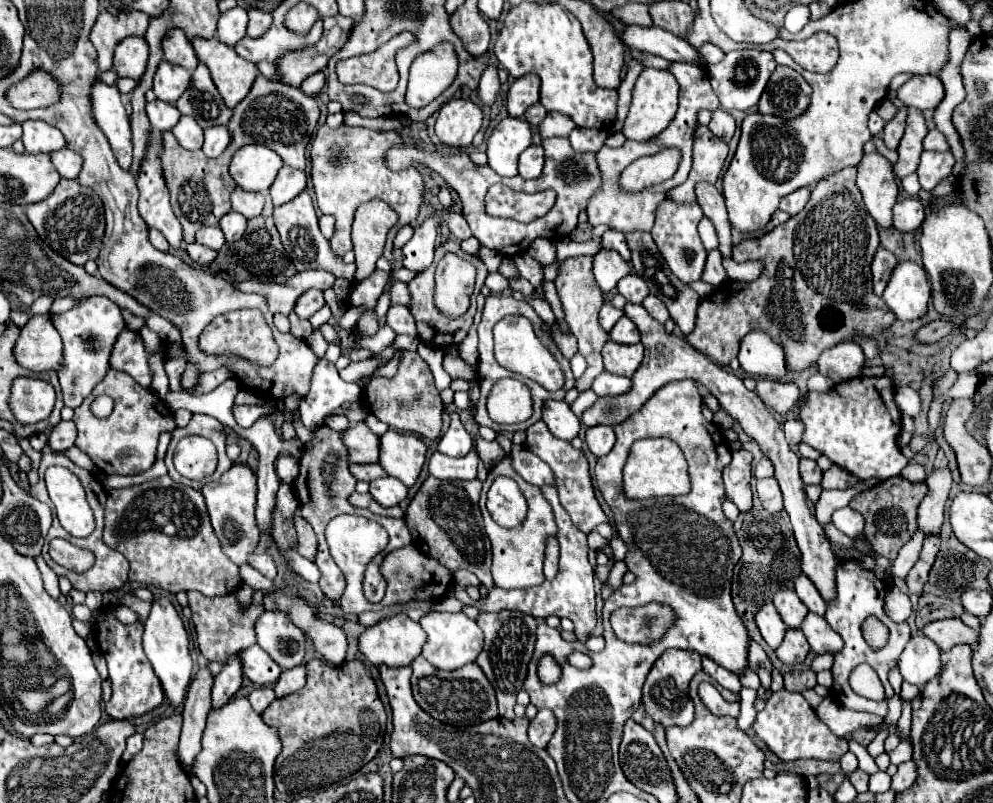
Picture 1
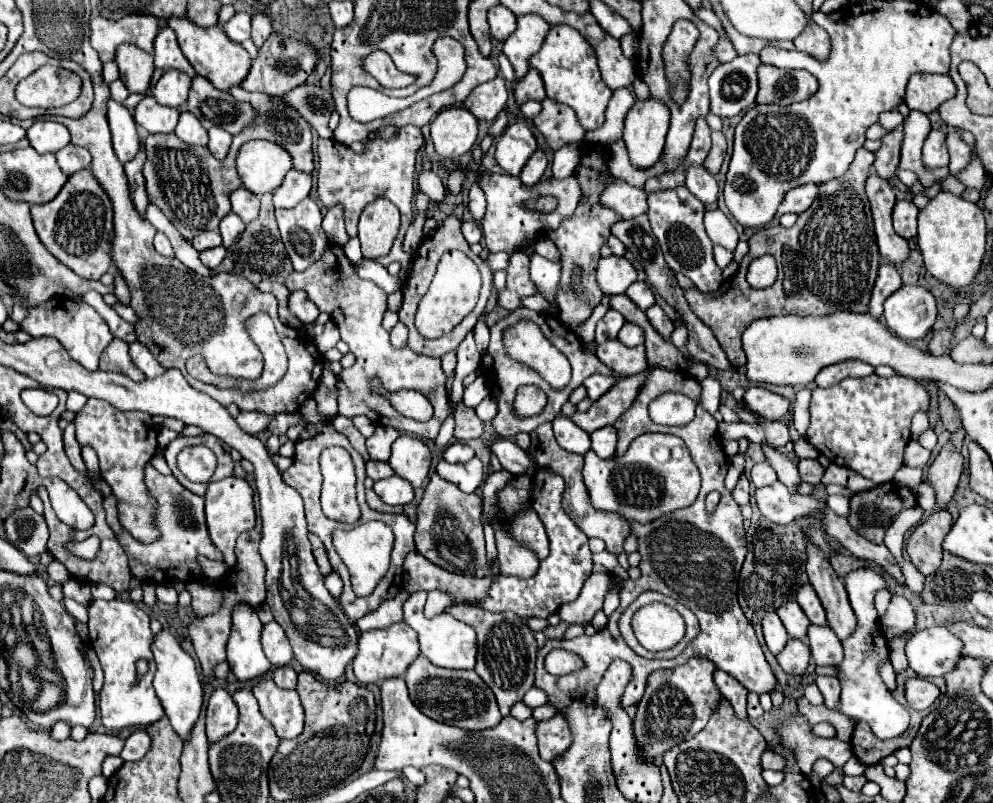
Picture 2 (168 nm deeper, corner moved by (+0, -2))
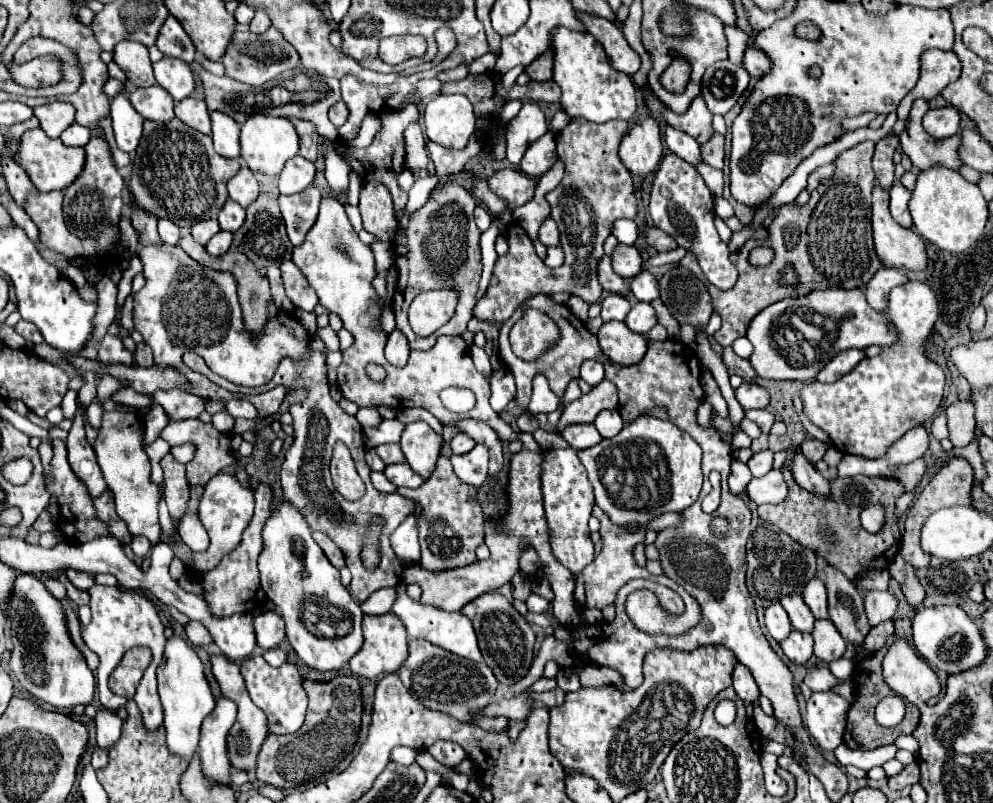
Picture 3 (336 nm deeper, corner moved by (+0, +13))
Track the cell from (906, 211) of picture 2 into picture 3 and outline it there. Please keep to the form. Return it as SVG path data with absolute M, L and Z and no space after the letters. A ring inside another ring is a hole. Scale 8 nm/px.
M902 183L892 185L892 189L890 189L890 213L896 219L896 223L900 223L902 227L912 227L912 217L908 211L910 197L912 197L912 193Z

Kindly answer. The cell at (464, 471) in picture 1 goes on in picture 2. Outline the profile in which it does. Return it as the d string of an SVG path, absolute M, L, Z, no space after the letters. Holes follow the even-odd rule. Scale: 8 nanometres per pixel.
M472 458L466 464L448 464L448 462L440 460L438 466L436 466L436 472L444 480L450 480L452 484L456 484L466 494L476 492L482 486L482 482L484 482L482 462L478 458Z

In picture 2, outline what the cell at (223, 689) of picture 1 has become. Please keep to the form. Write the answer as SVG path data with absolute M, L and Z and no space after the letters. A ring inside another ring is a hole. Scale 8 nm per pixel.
M214 690L206 706L206 736L208 744L222 740L238 726L238 708L226 690Z

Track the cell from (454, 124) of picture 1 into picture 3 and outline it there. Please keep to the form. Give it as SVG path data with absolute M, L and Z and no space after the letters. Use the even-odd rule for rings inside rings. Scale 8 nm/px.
M438 95L426 105L424 123L430 141L450 149L462 149L474 133L476 113L464 95Z

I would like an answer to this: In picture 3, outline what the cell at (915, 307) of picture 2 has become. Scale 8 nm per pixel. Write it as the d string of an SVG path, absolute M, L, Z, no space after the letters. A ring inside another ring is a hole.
M908 281L906 285L894 287L890 293L888 313L892 317L892 325L898 331L898 341L894 347L886 347L878 357L862 359L850 373L842 375L834 383L820 383L820 381L808 381L800 395L804 401L804 411L810 417L810 421L828 433L832 445L848 455L860 455L866 459L882 459L886 457L890 445L898 441L908 429L924 425L934 417L934 413L940 407L942 393L944 393L944 373L942 369L926 359L924 349L928 335L936 323L938 317L938 299L928 283L924 281Z

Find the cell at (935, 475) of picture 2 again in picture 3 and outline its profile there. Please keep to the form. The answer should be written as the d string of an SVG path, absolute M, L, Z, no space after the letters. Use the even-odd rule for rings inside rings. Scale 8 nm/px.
M956 401L954 405L950 405L946 409L946 417L948 417L948 431L950 431L950 441L954 447L966 447L972 439L974 439L974 429L976 429L976 421L974 421L974 407L970 405L970 401Z

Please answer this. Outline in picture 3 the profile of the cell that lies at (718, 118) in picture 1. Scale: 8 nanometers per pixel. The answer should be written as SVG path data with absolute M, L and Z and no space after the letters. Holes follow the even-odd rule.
M714 133L714 137L702 145L702 157L704 157L704 163L708 163L710 167L722 169L722 165L724 165L724 137L720 133Z

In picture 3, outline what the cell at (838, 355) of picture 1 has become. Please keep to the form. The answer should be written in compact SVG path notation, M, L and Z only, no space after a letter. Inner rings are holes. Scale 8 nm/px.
M846 349L842 353L838 353L832 361L828 361L826 367L816 375L816 379L822 381L822 383L832 383L838 377L846 375L864 357L866 357L866 353L862 349Z

